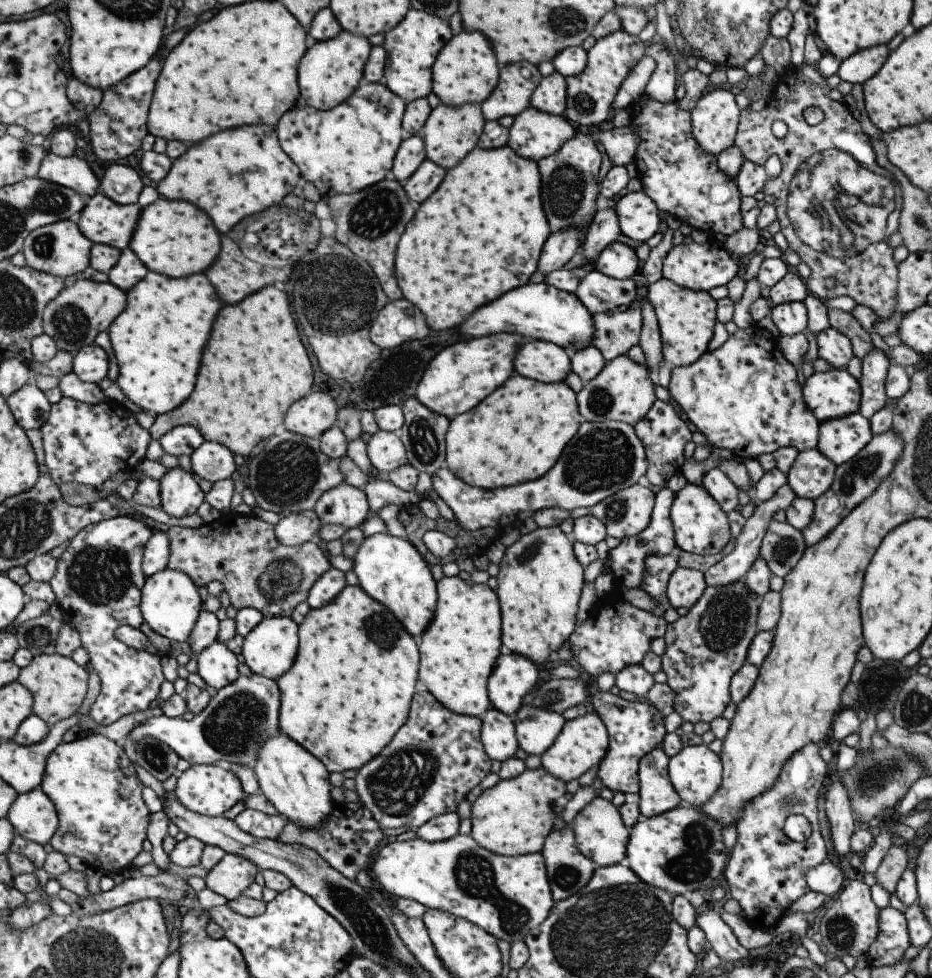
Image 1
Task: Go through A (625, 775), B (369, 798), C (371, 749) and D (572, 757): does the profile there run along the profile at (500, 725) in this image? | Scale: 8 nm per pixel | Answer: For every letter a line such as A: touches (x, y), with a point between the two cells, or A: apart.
A: apart
B: touches (480, 740)
C: apart
D: apart

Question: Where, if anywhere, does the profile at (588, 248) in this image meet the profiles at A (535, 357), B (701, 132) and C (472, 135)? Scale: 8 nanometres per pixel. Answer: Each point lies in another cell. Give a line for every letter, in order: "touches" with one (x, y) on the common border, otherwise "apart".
A: apart
B: apart
C: apart

